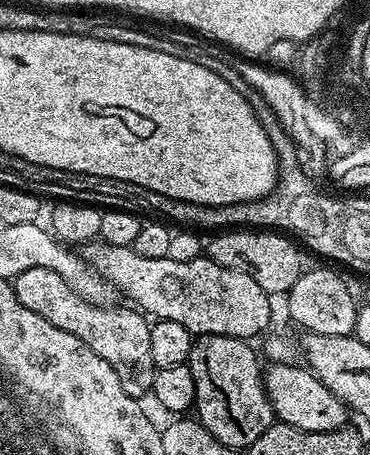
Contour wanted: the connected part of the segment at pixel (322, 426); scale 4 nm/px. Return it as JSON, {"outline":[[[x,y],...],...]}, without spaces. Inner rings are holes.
{"outline":[[[295,362],[291,363],[272,363],[263,372],[264,388],[268,394],[268,399],[272,403],[273,416],[281,423],[288,423],[292,427],[297,427],[303,431],[337,431],[349,422],[350,412],[348,406],[326,385],[307,366],[296,367]]]}

